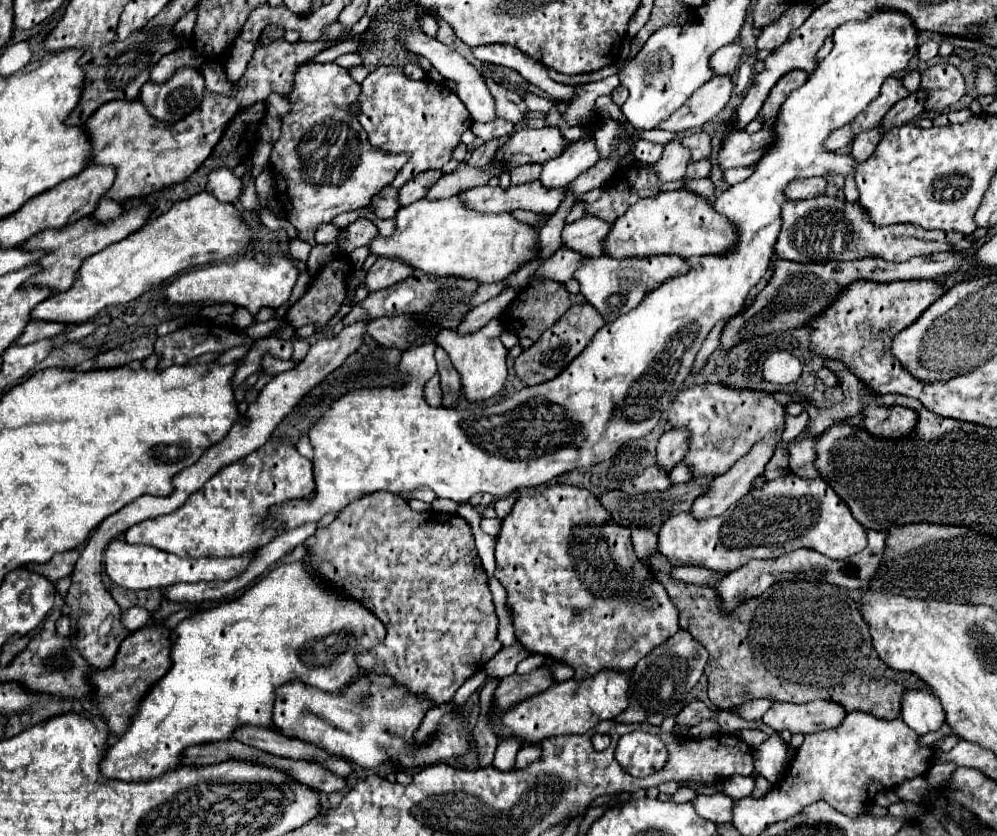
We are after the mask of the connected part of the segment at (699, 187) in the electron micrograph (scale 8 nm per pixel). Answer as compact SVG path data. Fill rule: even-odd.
M706 178L706 180L692 180L692 182L688 182L684 188L686 188L686 190L692 190L692 192L704 196L704 198L712 198L714 192L716 192L716 186L714 186L712 180L708 180L708 178Z

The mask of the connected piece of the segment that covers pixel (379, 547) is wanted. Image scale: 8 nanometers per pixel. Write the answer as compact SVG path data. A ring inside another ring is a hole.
M380 490L350 502L328 528L318 528L308 552L318 552L318 544L326 550L326 560L316 564L312 572L338 590L340 596L360 602L386 626L384 642L370 652L356 654L360 668L388 674L396 684L406 686L414 694L426 694L434 704L448 704L464 680L482 670L502 648L496 636L498 620L488 576L480 564L472 530L458 514L414 512L398 494Z

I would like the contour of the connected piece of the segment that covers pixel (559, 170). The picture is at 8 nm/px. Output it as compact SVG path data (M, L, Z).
M580 138L578 142L568 144L556 158L550 158L542 164L540 182L548 188L568 186L582 172L592 168L598 162L600 154L594 138Z

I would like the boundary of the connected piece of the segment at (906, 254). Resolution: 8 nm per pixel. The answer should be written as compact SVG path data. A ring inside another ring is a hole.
M816 196L810 200L786 200L782 204L782 230L774 246L776 256L792 262L828 262L828 260L862 260L882 258L904 262L914 256L928 256L934 252L962 252L976 244L974 236L942 230L920 230L916 224L874 226L868 212L858 202L846 202L830 196Z

